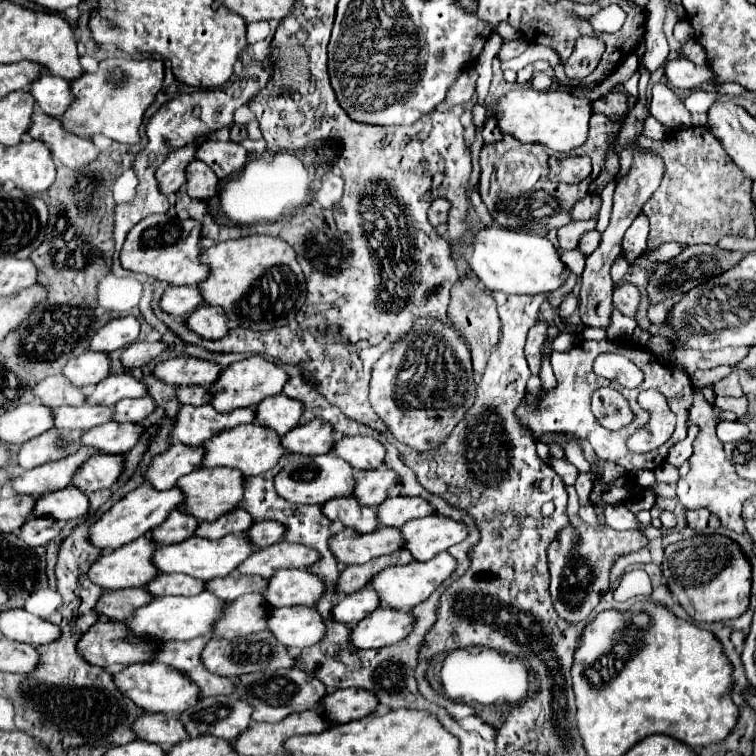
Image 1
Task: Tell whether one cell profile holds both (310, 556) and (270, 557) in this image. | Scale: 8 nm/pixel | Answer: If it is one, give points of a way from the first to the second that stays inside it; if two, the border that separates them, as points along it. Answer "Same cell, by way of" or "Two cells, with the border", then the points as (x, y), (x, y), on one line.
Same cell, by way of (302, 560)

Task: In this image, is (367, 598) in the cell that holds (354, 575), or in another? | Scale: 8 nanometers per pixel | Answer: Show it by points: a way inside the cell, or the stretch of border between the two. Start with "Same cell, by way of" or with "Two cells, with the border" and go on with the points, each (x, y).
Two cells, with the border (341, 596), (356, 593), (356, 591), (361, 591), (364, 587), (371, 586)

